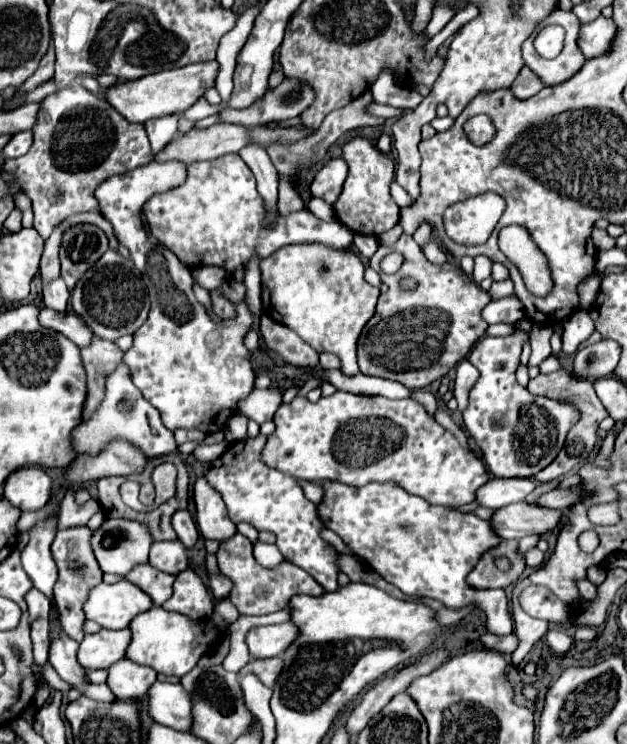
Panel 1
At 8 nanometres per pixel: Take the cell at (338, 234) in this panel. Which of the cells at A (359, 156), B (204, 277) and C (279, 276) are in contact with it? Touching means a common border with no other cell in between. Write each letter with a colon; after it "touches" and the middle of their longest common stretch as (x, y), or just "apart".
A: touches (346, 226)
B: touches (212, 266)
C: touches (306, 242)

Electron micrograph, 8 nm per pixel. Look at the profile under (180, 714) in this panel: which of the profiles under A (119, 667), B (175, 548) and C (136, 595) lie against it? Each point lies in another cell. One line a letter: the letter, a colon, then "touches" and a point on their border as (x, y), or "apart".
A: touches (146, 690)
B: apart
C: apart

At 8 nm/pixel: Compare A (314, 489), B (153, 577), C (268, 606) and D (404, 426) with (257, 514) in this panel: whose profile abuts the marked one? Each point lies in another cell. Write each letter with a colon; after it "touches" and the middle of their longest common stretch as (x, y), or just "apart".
A: touches (303, 493)
B: apart
C: touches (306, 573)
D: touches (273, 467)

